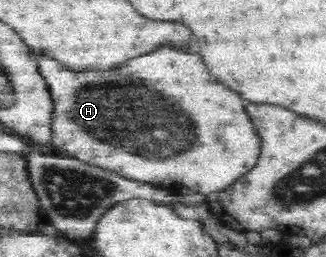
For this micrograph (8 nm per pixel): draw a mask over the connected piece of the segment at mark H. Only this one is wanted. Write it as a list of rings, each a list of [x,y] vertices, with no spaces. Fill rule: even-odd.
[[[162,46],[148,56],[126,62],[120,70],[90,74],[70,72],[60,62],[50,58],[40,58],[38,64],[55,102],[52,146],[56,153],[99,166],[124,178],[153,185],[162,184],[164,190],[176,190],[174,193],[180,196],[184,192],[190,192],[190,186],[191,193],[204,195],[232,186],[254,166],[260,154],[260,140],[252,128],[248,114],[244,112],[242,98],[226,86],[214,82],[200,54],[182,54],[172,50],[170,46]],[[164,96],[170,102],[166,110],[162,104]],[[176,106],[184,116],[178,114]]]

